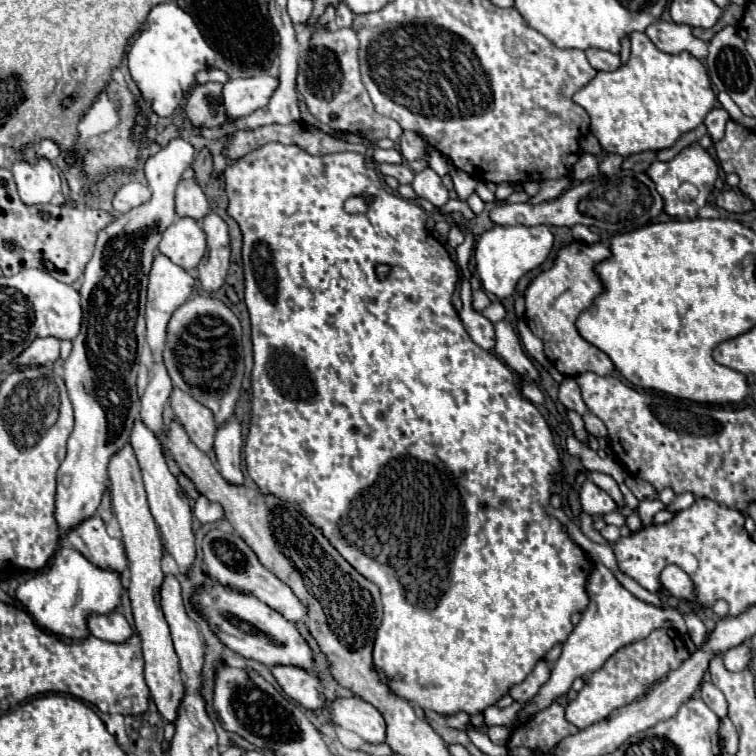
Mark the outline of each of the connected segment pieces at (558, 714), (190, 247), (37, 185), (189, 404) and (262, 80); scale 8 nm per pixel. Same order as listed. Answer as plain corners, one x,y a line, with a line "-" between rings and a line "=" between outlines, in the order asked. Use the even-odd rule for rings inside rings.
559,703
549,705
541,713
514,728
508,748
533,747
539,751
551,751
561,739
575,735
579,729
565,719
565,709
=
179,217
163,233
159,251
167,255
173,263
191,271
205,255
205,233
195,219
=
45,157
37,161
17,159
13,163
13,177
23,203
49,203
61,189
59,171
=
173,387
171,407
173,407
175,419
185,427
189,439
201,451
209,453
213,449
213,437
217,431
217,423
213,419
211,409
207,409
203,403
199,403
179,387
=
255,75
249,79
229,79
223,85
223,105
227,119
239,119
241,115
251,115
257,107
269,101
277,87
277,79
269,75

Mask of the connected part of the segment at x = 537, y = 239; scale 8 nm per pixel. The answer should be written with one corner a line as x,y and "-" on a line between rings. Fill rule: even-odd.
545,225
493,227
493,229
485,231
475,245
475,263
477,263
477,271
479,271
479,279
481,279
483,289
487,293
493,293
499,299
511,297
515,293
517,281
525,273
543,265
543,261
551,253
553,241
555,241
555,237
549,231
549,227
545,227

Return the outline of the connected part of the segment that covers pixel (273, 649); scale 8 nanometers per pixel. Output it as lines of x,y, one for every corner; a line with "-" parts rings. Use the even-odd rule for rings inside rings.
217,585
217,587
207,587
203,593
199,593
195,597
195,603
209,619
209,625
217,633
217,637
235,653
247,659
255,659
267,667
293,665
305,671
313,669
313,651
307,645
307,641
301,637
297,627
289,623
281,613
261,603
257,597
241,595
237,591
229,591

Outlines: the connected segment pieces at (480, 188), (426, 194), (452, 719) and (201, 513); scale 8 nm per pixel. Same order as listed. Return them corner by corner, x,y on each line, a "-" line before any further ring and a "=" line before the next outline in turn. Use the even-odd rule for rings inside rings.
479,181
475,193
483,199
483,203
493,203
495,201
495,183
489,181
=
425,167
421,171
415,173
415,179
411,183
411,187
415,189
415,193
427,201
431,201
433,205
441,207
449,201
449,193
447,189
443,187
441,183
441,177
431,169
431,167
=
457,713
457,715
449,715
449,717
445,717
445,721
447,721
447,725
449,727
455,727
455,729
465,729
467,725
469,725
469,717
467,717
467,713
=
203,495
195,501
193,513
195,513
195,517
197,517
201,523
215,523
215,521
223,519
223,507
221,507
219,503
213,503
213,501
205,499

